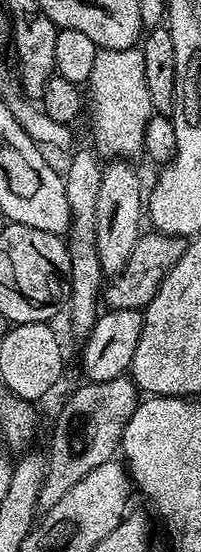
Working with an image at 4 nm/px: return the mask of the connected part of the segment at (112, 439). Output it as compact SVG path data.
M127 375L105 384L91 382L81 383L81 388L64 404L64 413L57 418L56 424L64 428L75 416L80 416L80 436L84 439L81 452L63 452L60 448L52 448L46 452L44 481L36 499L36 507L41 513L48 512L77 482L82 482L94 466L102 466L102 462L113 459L120 448L120 439L124 437L126 422L134 414L138 403L138 389Z

